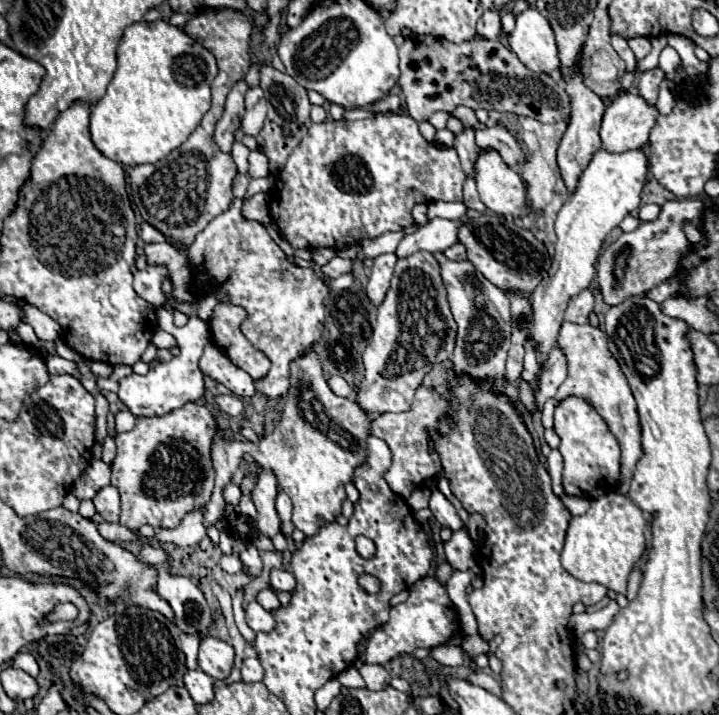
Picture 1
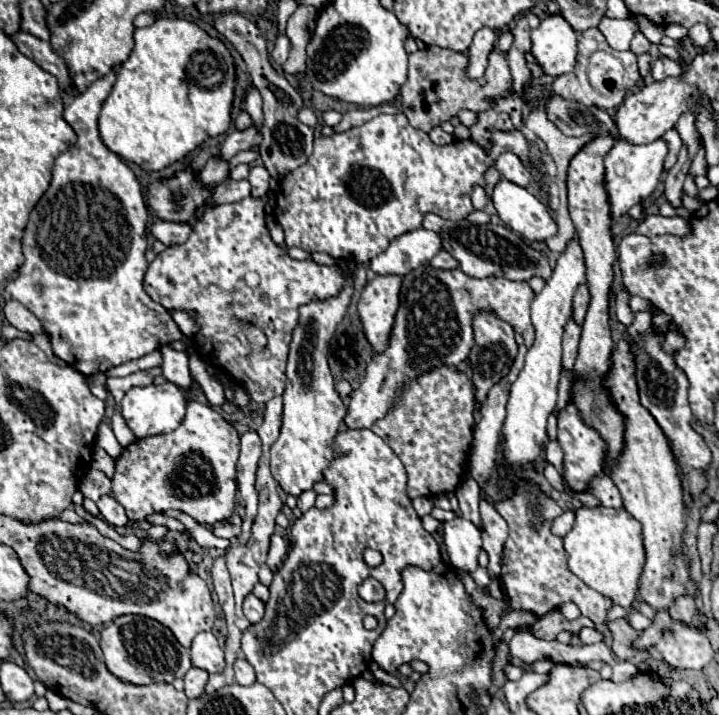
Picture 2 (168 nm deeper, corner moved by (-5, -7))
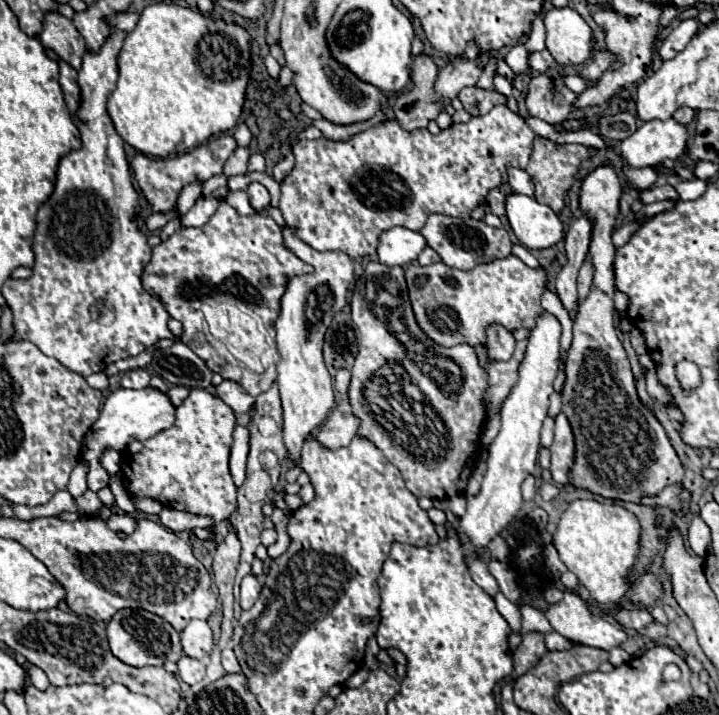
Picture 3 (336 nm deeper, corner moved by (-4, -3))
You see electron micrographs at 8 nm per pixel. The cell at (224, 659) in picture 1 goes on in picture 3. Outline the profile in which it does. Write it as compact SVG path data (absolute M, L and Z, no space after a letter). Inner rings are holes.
M195 620L195 622L189 622L185 626L185 630L181 630L181 646L183 646L183 652L191 658L197 658L197 660L205 660L209 654L211 654L211 648L213 648L213 634L211 634L211 628L205 620Z

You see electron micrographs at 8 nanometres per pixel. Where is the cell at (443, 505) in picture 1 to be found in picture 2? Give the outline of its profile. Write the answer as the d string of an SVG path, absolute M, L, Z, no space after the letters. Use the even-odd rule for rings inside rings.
M460 516L444 522L444 544L448 558L456 568L464 572L478 568L476 558L482 548L482 534L472 522Z

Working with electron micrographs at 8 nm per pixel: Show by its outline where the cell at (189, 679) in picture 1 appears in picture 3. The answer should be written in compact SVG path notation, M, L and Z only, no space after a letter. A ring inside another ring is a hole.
M181 656L177 662L177 674L187 684L197 684L205 676L205 666L189 656Z

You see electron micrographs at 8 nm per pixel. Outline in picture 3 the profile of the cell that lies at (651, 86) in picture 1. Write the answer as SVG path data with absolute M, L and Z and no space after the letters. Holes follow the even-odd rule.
M689 18L689 20L683 20L675 30L671 30L671 34L663 40L663 46L659 48L659 54L663 60L671 60L675 58L677 52L681 52L687 42L693 38L693 34L697 32L699 24L695 18Z

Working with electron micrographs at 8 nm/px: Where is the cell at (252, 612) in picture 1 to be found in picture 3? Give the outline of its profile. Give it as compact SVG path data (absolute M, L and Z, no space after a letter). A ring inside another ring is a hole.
M247 574L247 576L241 580L241 600L239 600L239 604L241 604L243 610L249 610L249 608L257 602L261 588L263 588L263 586L261 586L259 578L253 576L253 574Z

